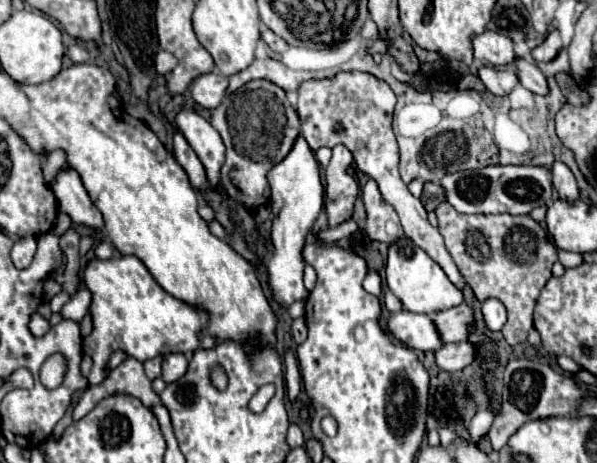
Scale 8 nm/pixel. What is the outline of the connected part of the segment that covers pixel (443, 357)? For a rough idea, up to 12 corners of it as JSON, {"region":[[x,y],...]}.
{"region":[[466,341],[446,343],[434,353],[442,371],[460,371],[474,363]]}

